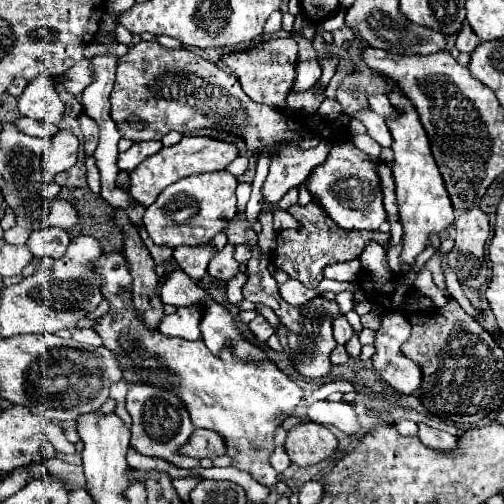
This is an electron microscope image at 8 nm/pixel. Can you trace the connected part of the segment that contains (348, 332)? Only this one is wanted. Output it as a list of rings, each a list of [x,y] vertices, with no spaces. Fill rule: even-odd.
[[[337,317],[337,319],[333,319],[333,335],[335,335],[337,343],[345,345],[345,343],[353,337],[353,333],[355,333],[355,329],[347,323],[345,317]]]

